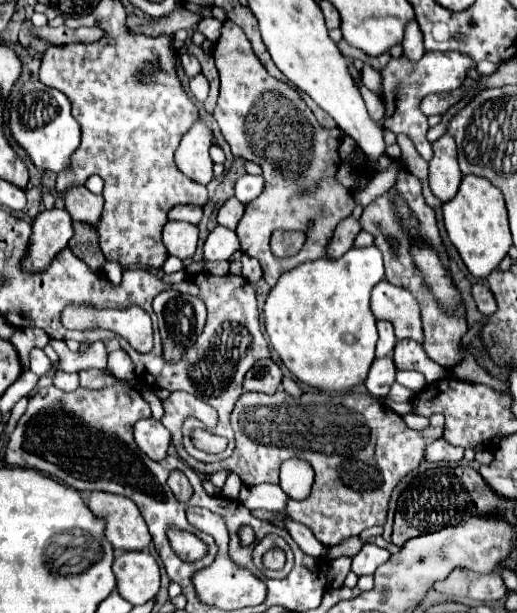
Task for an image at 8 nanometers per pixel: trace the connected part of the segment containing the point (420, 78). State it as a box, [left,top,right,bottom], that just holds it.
[381,53,475,157]

